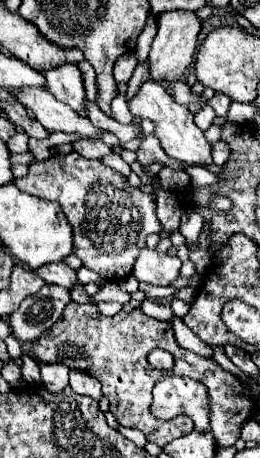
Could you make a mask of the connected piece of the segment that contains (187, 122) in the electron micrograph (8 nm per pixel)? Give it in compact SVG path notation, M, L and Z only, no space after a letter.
M156 80L144 82L140 86L138 94L128 102L128 108L130 108L132 118L154 122L154 126L156 126L154 136L160 140L162 150L170 158L176 158L176 160L188 162L188 164L212 164L210 144L204 138L204 132L194 124L194 116L184 106L176 104L160 82L156 82Z

